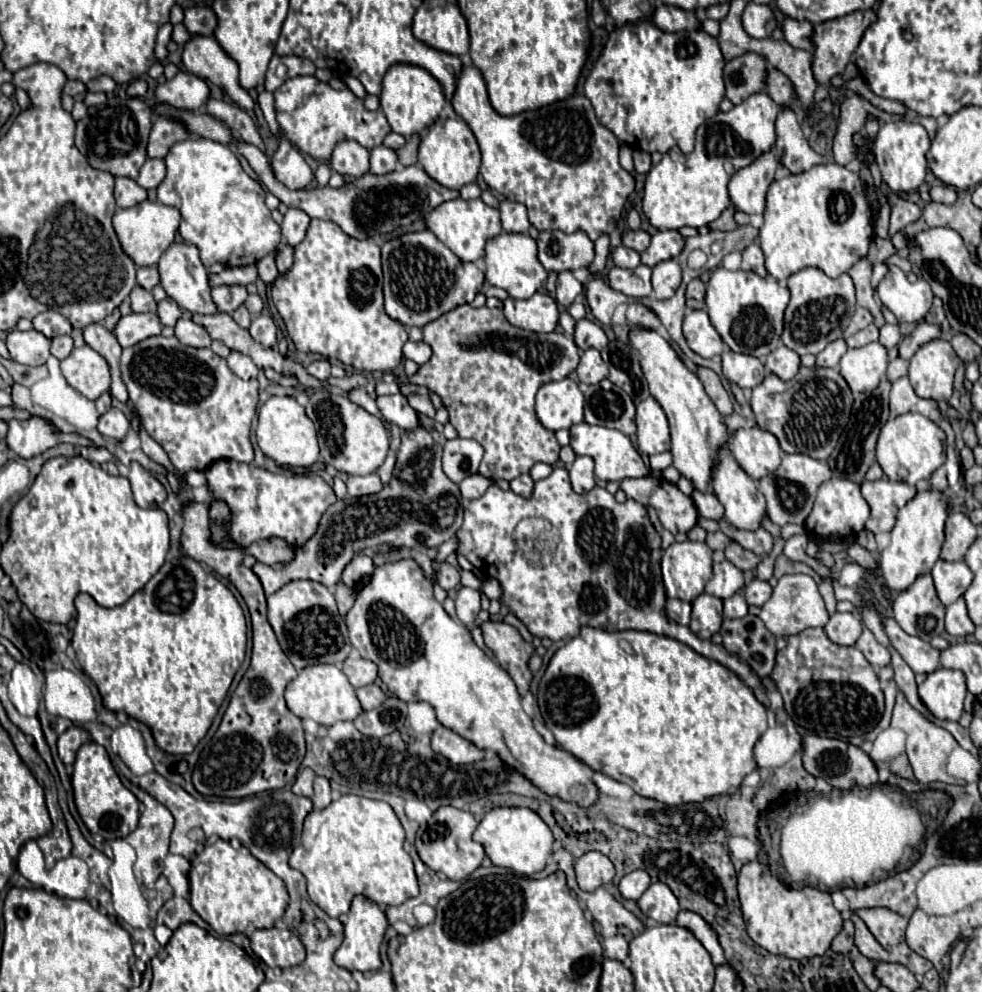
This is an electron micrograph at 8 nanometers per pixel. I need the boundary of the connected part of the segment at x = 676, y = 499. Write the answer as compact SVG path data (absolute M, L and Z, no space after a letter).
M641 477L641 479L625 479L621 481L621 489L627 497L635 499L641 505L651 505L661 525L671 531L689 531L697 525L699 513L693 499L679 491L677 485L669 483L667 479L657 477Z

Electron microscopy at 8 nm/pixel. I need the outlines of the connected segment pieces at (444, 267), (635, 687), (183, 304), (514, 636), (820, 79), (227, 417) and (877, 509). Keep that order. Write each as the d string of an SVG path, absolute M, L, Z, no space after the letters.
M429 229L407 233L395 241L387 241L383 247L383 293L385 311L401 325L423 327L435 321L443 313L471 303L483 287L483 271L475 263L463 263L451 249L437 239Z
M583 627L577 637L573 637L567 645L563 645L553 659L549 661L545 675L539 683L539 693L537 693L539 709L545 719L545 725L551 729L555 735L557 743L579 757L583 763L587 763L593 771L601 771L609 777L613 777L619 783L629 785L637 795L661 801L665 805L681 805L681 803L697 803L711 799L715 795L727 795L739 789L743 777L751 771L757 769L757 761L753 757L753 747L767 729L767 715L765 707L757 697L753 697L753 689L749 689L735 673L731 673L727 667L719 665L717 661L711 661L697 651L693 651L689 645L679 643L677 639L647 633L647 631L615 631L607 633L603 629L593 629L593 627Z
M187 243L171 245L159 259L159 275L161 275L161 285L163 285L165 293L167 293L167 297L177 301L177 305L181 309L187 309L191 313L205 313L205 315L219 313L215 301L211 299L209 271L201 263L199 249L195 245L187 245Z
M487 621L481 625L485 645L495 653L499 665L511 675L521 697L529 693L533 673L529 669L529 659L533 655L533 645L521 637L521 633L507 623Z
M865 9L865 11L857 11L857 13L851 13L851 15L845 15L845 17L839 17L839 19L833 19L833 21L825 21L825 23L815 25L813 73L815 73L817 83L827 85L835 75L843 75L843 71L845 71L847 63L851 61L851 55L857 49L863 33L865 33L865 29L873 21L877 21L877 13L873 9Z
M149 337L133 347L123 349L121 377L129 391L129 399L135 403L143 419L145 431L165 449L179 473L187 473L191 469L205 471L219 459L253 463L253 445L249 439L249 431L259 403L257 379L239 379L229 371L227 361L215 355L211 349L193 349L181 345L177 337Z
M883 477L879 481L865 481L861 485L861 493L871 507L871 517L865 527L873 533L881 533L893 529L897 511L917 495L917 489L907 483L895 483Z

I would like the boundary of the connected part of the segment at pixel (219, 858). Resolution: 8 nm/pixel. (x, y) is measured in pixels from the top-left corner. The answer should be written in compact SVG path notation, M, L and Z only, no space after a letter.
M217 839L205 845L203 853L191 862L189 885L191 907L219 935L249 933L253 929L273 927L273 923L283 917L289 901L285 883L261 861L257 861L241 843L238 848L236 841L231 843Z

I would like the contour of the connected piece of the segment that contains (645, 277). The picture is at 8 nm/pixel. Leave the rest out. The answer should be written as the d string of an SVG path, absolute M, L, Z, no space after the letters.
M647 265L637 269L613 267L609 271L609 285L629 297L647 297L651 293L651 269Z

